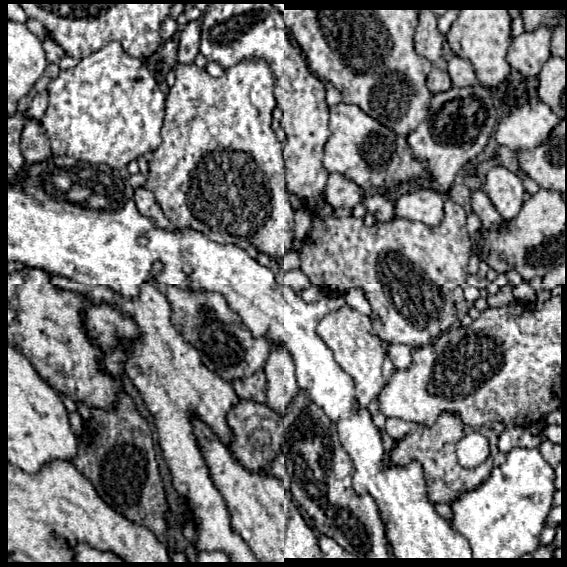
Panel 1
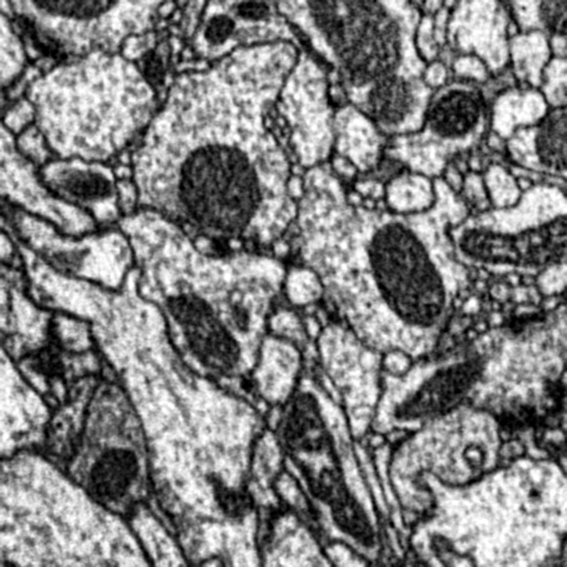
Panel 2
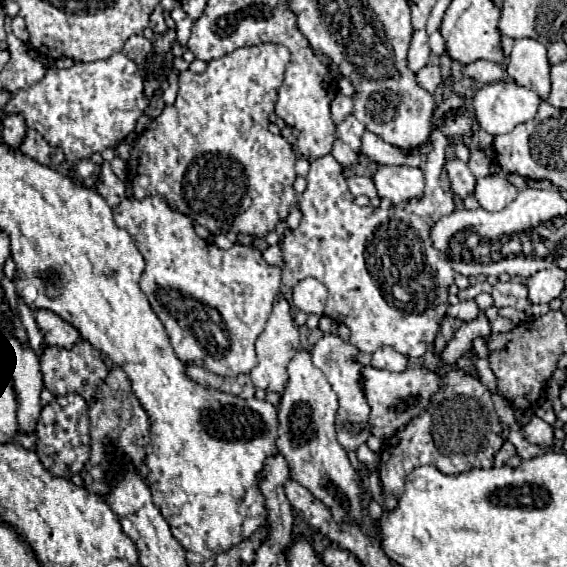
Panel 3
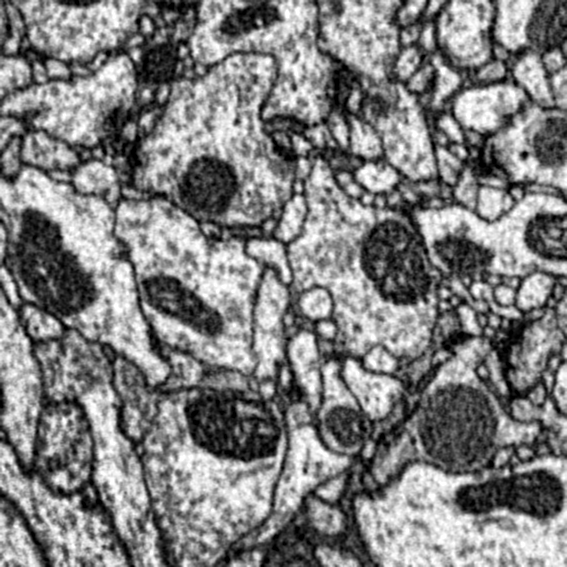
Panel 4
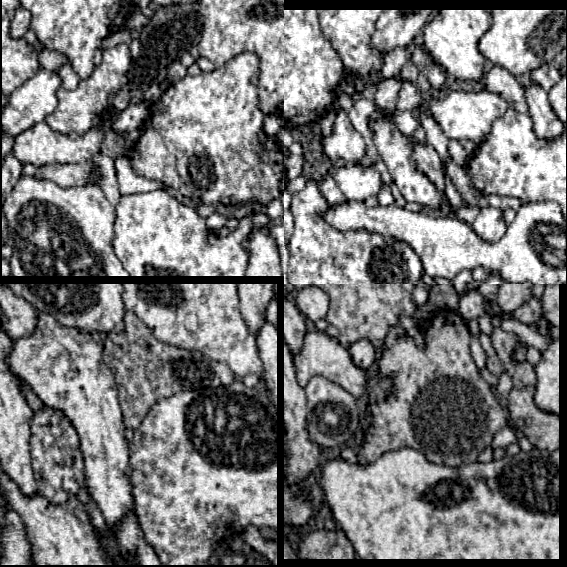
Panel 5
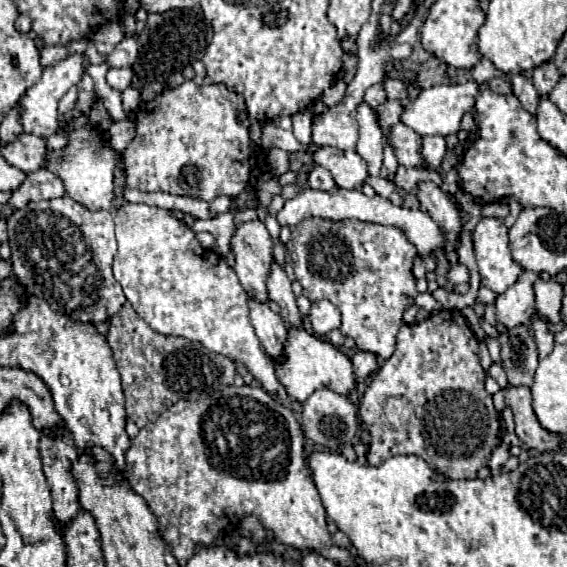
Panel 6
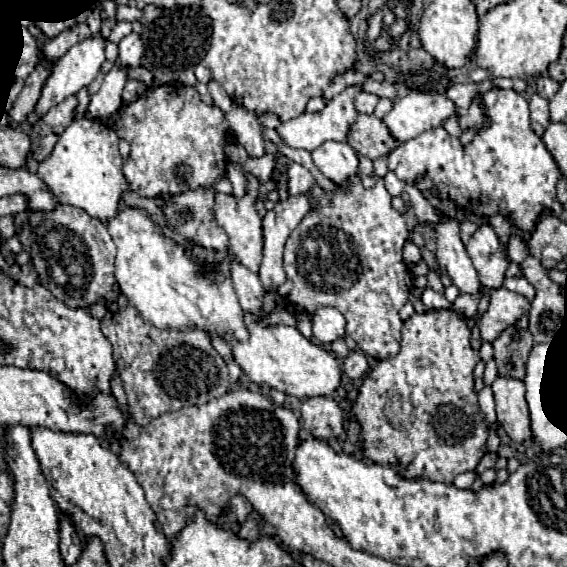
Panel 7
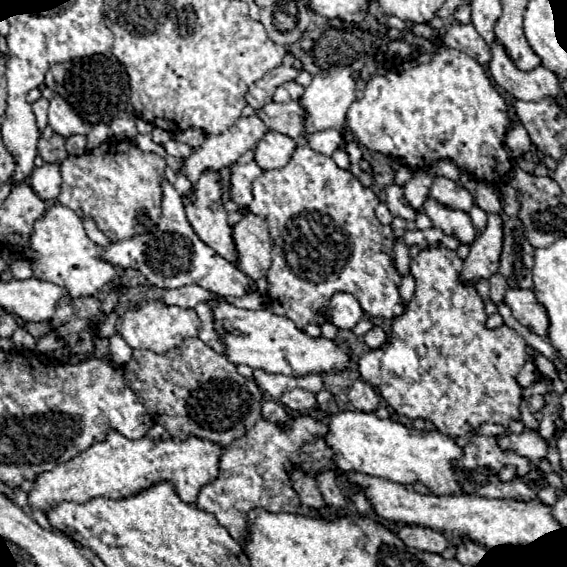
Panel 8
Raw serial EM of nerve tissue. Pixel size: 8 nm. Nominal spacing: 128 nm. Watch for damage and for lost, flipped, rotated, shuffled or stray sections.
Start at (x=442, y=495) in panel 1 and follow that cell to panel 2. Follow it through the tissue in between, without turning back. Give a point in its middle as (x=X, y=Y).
(x=440, y=446)

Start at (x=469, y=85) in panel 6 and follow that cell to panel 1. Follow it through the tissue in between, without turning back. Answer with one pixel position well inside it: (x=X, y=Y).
(x=525, y=129)

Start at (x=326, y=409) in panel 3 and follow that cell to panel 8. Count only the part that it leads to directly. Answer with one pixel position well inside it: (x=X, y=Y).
(x=252, y=240)

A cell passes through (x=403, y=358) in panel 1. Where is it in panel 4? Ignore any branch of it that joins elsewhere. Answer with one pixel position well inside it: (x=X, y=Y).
(x=377, y=360)

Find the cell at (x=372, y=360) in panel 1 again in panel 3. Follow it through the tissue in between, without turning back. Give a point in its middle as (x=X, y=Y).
(x=341, y=364)

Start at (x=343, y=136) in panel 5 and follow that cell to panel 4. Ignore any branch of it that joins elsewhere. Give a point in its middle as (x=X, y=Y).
(x=365, y=143)

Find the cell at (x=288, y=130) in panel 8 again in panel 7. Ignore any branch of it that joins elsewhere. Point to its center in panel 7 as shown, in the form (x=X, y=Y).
(x=370, y=137)

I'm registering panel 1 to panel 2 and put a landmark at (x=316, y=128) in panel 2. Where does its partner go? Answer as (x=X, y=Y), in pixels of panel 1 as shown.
(x=313, y=137)

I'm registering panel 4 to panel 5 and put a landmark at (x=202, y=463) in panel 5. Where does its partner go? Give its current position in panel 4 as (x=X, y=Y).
(x=209, y=465)

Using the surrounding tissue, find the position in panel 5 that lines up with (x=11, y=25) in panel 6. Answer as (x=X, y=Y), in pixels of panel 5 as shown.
(x=12, y=17)

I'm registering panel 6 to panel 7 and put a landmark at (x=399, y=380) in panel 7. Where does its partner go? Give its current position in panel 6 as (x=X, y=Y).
(x=399, y=380)

